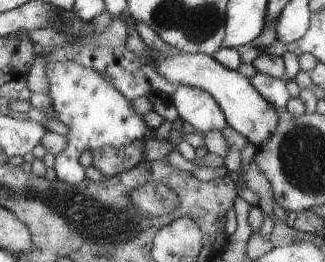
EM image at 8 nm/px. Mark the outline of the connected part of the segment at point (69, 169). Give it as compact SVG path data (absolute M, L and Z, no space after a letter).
M65 59L62 62L48 62L44 66L44 76L48 81L47 94L52 102L52 110L68 128L64 135L66 146L54 157L53 169L60 182L78 184L85 178L85 168L78 164L78 156L84 150L95 150L102 146L118 148L130 144L132 140L143 140L146 136L149 127L144 124L142 116L132 110L130 99L124 98L100 72Z

